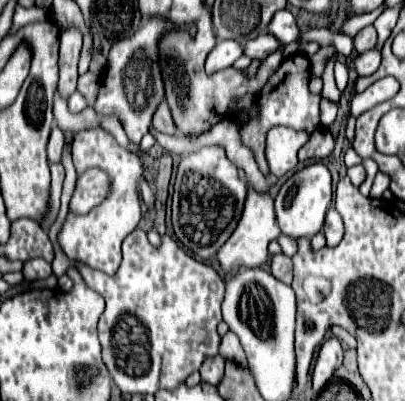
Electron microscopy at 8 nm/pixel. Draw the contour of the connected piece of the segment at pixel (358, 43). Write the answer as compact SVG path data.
M369 25L369 27L361 29L361 31L355 35L355 49L357 49L359 53L365 53L365 51L369 51L369 49L373 49L373 47L377 47L377 31L375 31L373 25Z

